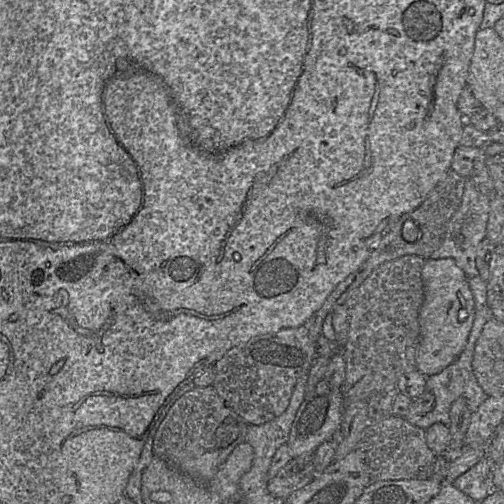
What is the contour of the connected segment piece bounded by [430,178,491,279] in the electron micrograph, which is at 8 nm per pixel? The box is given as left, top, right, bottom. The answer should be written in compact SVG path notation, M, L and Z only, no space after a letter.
M466 178L461 203L448 223L440 246L432 252L430 259L453 258L468 279L478 276L479 272L475 264L475 258L480 242L486 238L490 199L477 189L470 178Z

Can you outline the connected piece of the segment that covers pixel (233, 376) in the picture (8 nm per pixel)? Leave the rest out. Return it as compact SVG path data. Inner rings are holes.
M305 325L255 336L249 341L228 350L215 363L215 377L212 386L224 401L224 404L233 409L247 424L264 424L286 410L297 380L309 373L316 356L316 343L311 340Z

